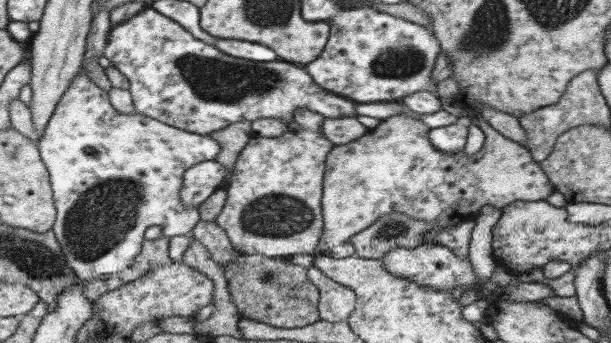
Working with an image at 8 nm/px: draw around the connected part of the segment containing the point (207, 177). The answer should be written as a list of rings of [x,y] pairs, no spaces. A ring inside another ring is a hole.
[[[204,160],[186,168],[179,190],[182,205],[199,207],[210,194],[214,194],[219,188],[224,188],[225,180],[228,178],[229,181],[233,172],[229,173],[226,167],[216,160]]]

